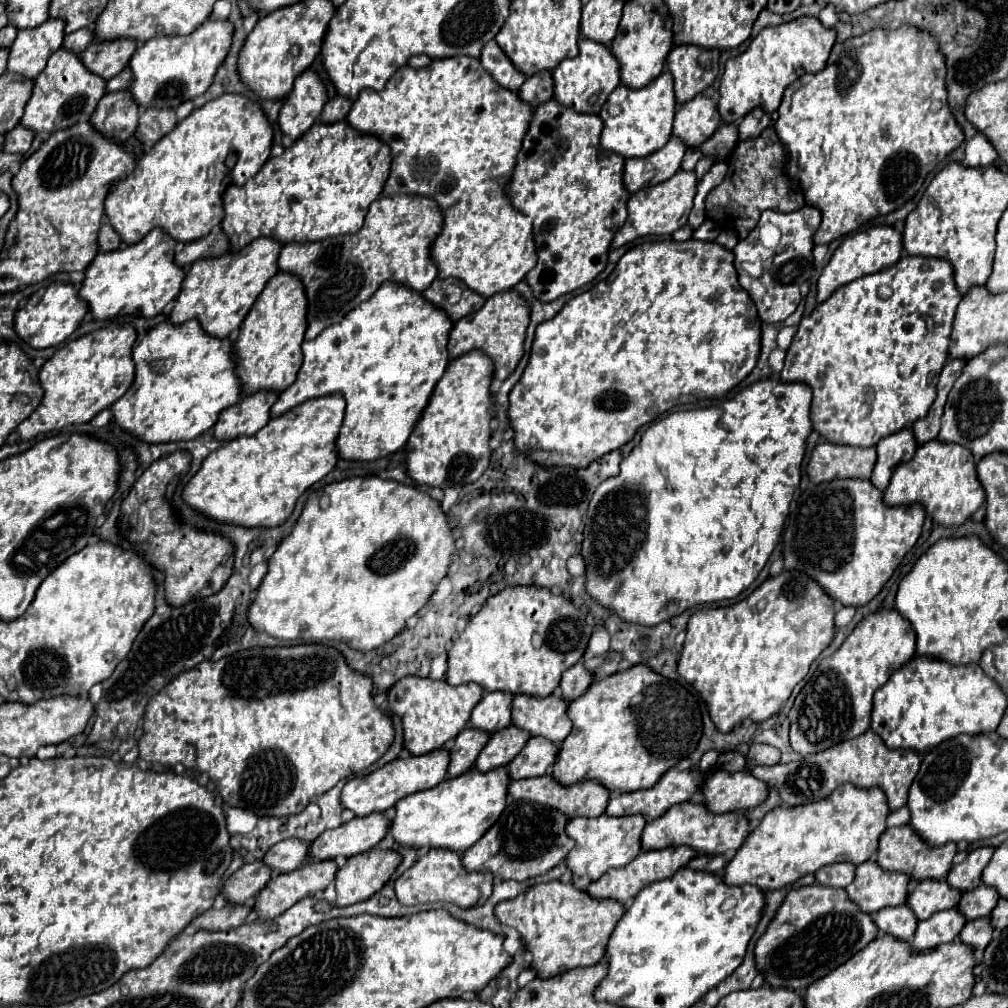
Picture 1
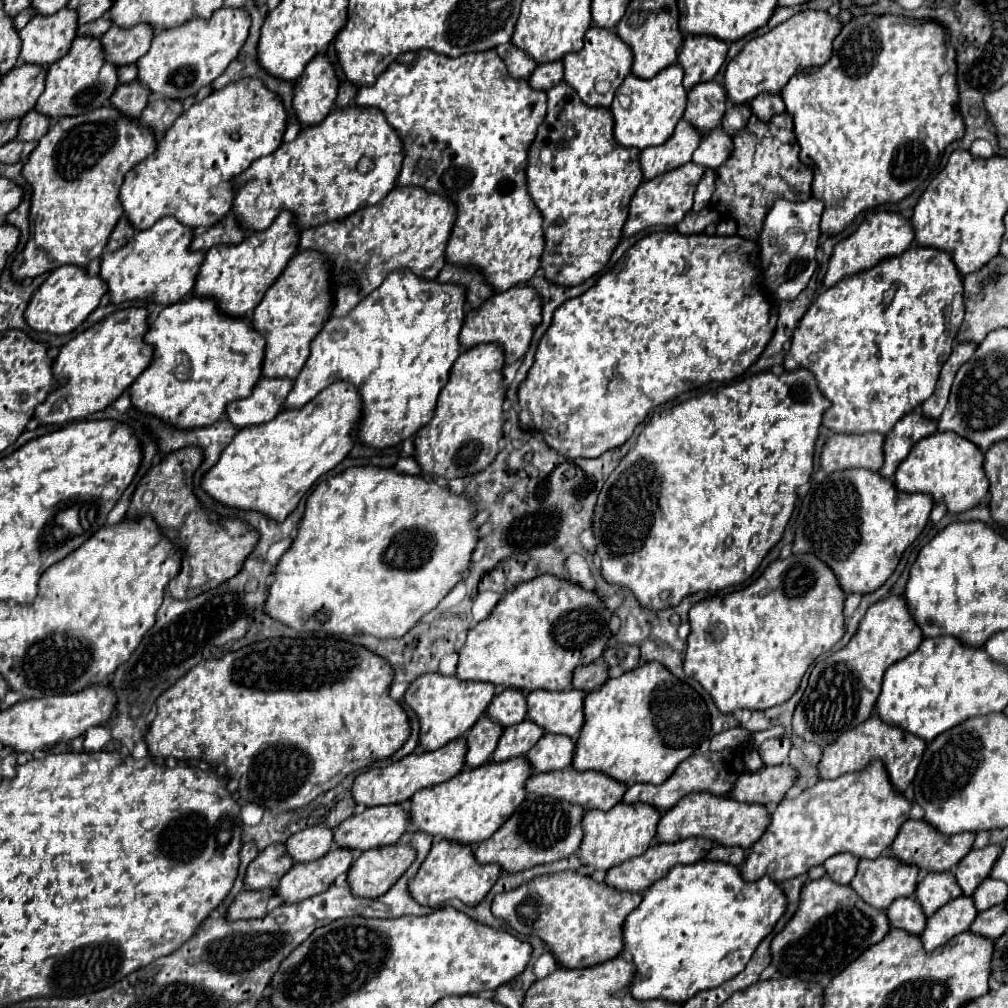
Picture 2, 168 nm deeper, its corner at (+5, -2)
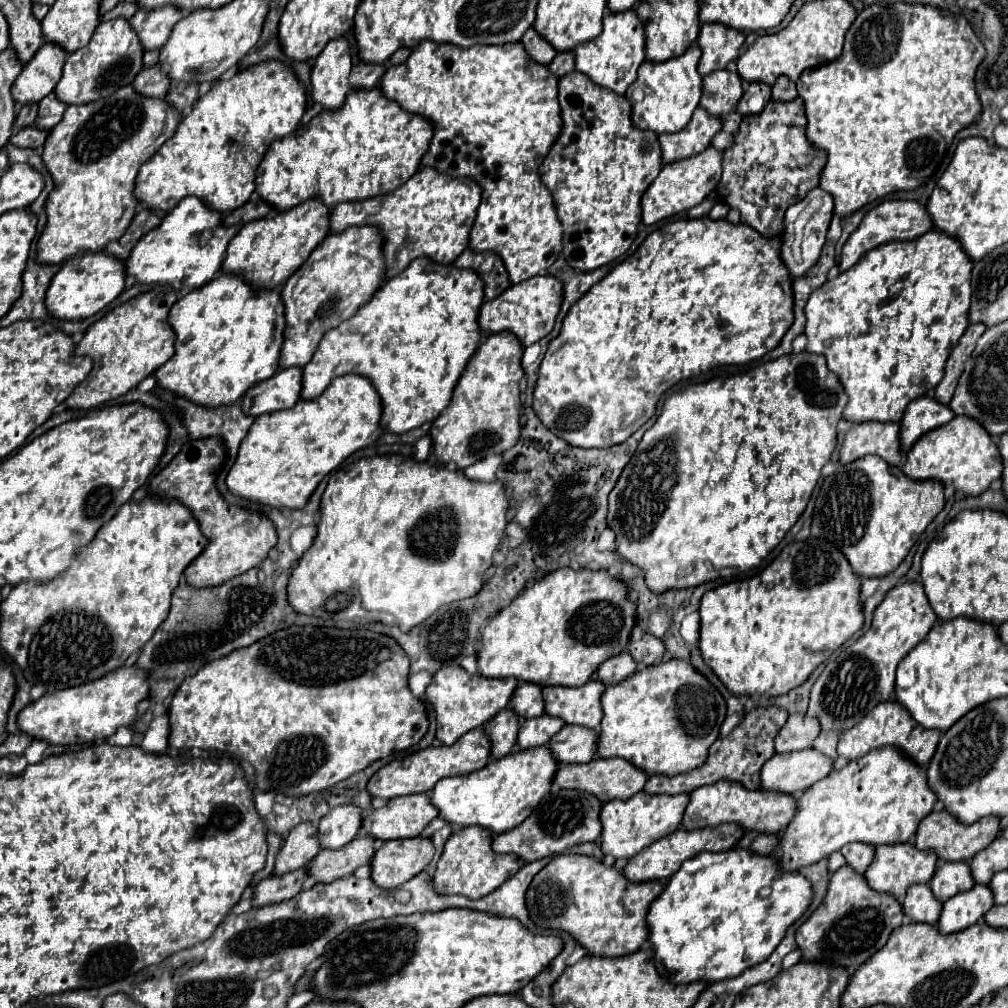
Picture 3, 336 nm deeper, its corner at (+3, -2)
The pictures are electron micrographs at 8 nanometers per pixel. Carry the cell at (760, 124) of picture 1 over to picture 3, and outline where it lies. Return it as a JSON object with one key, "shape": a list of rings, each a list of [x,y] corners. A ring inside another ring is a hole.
{"shape":[[[779,77],[777,83],[773,85],[773,99],[775,101],[791,101],[797,97],[797,87],[795,83],[787,77]]]}

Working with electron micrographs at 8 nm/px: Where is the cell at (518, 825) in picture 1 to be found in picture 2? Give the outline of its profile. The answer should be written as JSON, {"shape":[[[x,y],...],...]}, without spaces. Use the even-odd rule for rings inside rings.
{"shape":[[[529,797],[489,839],[475,847],[475,859],[479,863],[497,863],[505,873],[521,873],[535,865],[565,859],[579,849],[583,837],[579,821],[583,813],[579,805],[567,805],[553,797]]]}

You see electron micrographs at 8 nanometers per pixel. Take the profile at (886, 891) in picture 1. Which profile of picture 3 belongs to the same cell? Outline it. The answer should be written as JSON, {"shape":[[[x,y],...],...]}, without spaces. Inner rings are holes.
{"shape":[[[897,843],[897,845],[879,845],[875,851],[875,859],[865,871],[869,885],[883,893],[893,893],[897,899],[905,897],[909,885],[929,883],[937,867],[937,855],[933,851],[921,851],[913,847],[913,843]]]}

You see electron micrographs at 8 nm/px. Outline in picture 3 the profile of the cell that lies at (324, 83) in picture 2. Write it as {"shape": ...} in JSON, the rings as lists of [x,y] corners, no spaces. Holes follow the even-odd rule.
{"shape":[[[345,37],[333,39],[327,43],[323,53],[313,63],[311,85],[313,85],[313,101],[323,107],[337,109],[347,93],[351,91],[349,73],[351,73],[351,51],[349,41]]]}

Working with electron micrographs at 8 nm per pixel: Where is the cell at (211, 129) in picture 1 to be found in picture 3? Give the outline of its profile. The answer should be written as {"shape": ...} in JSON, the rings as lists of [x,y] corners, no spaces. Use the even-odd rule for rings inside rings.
{"shape":[[[277,59],[241,69],[231,79],[215,81],[211,91],[199,97],[191,113],[183,117],[175,135],[169,141],[165,141],[165,145],[161,145],[161,149],[147,163],[141,165],[135,185],[135,197],[143,205],[149,205],[159,213],[171,211],[187,195],[199,197],[201,201],[209,203],[209,207],[221,213],[245,205],[251,193],[255,191],[255,171],[257,165],[261,163],[261,157],[265,155],[265,149],[269,147],[271,141],[289,135],[299,127],[305,107],[307,107],[305,85],[297,79],[291,65]]]}

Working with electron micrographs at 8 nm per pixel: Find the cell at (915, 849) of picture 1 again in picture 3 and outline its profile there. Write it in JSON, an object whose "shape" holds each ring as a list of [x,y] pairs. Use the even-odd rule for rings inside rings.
{"shape":[[[945,809],[933,811],[927,815],[917,833],[915,833],[915,845],[919,849],[933,849],[941,861],[971,861],[977,851],[985,849],[989,843],[995,841],[999,835],[999,817],[985,817],[985,821],[977,821],[973,825],[965,825],[953,815],[949,815]]]}

